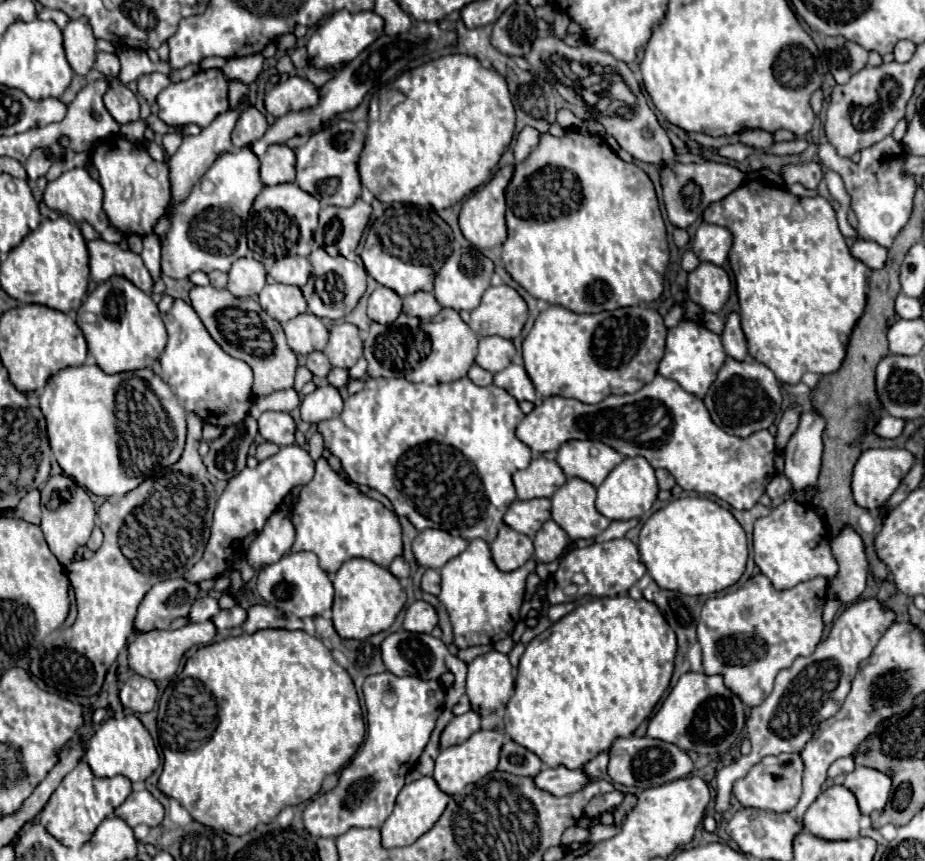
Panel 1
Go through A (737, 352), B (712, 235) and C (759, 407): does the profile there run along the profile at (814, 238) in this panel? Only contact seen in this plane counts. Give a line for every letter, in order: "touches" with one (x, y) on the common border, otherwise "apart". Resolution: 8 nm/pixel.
A: touches (744, 335)
B: touches (727, 230)
C: touches (767, 368)

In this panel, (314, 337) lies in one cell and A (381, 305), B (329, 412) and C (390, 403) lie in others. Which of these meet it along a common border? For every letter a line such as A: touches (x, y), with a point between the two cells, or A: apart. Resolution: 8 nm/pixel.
A: apart
B: apart
C: apart

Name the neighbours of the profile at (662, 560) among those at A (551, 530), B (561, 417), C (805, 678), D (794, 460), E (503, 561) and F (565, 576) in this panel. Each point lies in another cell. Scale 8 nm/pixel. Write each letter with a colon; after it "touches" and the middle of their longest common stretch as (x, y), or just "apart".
A: apart
B: touches (696, 494)
C: apart
D: apart
E: apart
F: touches (640, 560)

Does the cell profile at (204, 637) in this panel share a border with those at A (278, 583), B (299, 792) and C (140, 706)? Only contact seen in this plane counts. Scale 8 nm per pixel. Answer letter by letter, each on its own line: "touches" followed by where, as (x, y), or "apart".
A: apart
B: touches (180, 666)
C: touches (144, 677)

